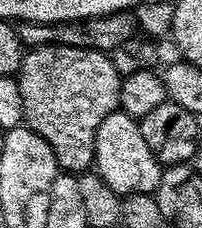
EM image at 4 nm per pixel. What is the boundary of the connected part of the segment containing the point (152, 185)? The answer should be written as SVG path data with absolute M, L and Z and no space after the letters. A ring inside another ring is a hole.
M120 110L107 114L107 118L103 118L103 122L99 122L99 130L95 134L93 168L96 175L101 176L103 182L107 182L107 186L111 186L111 190L115 190L115 194L122 198L131 194L156 193L163 171L163 166L155 158L155 154L151 154L151 146L147 146L147 141L143 138L143 130L138 120Z

